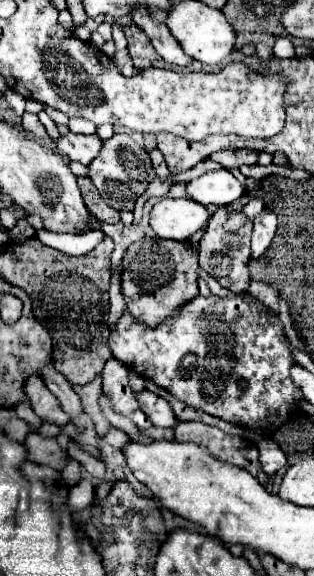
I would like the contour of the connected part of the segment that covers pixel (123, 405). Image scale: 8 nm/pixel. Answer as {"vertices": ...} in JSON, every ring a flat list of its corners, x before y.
{"vertices":[[110,358,106,362,102,370,102,380,104,380,104,394,108,396,116,414,132,420,140,430,152,426,150,418,138,408,136,396,128,386,128,368,120,360]]}

